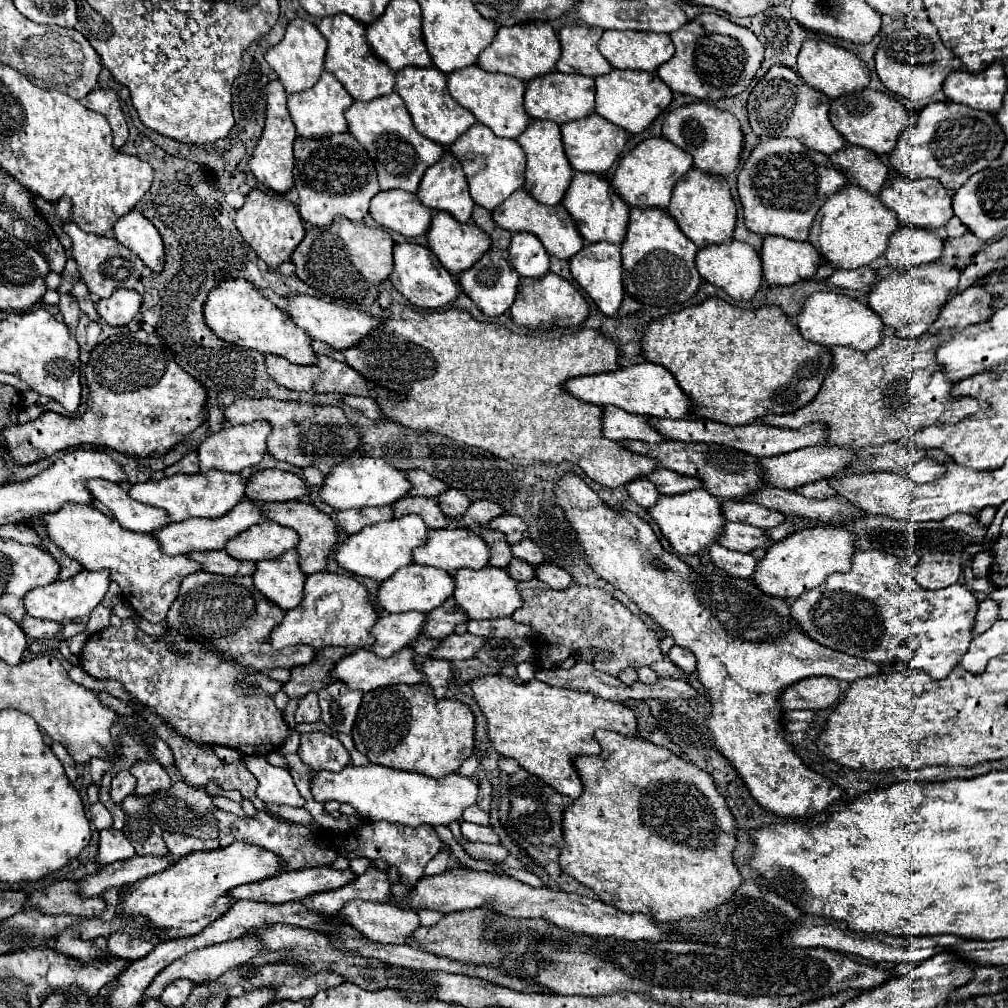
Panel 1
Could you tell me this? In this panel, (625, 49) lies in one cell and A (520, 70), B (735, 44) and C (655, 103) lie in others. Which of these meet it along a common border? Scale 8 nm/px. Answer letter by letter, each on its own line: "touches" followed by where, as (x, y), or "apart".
A: apart
B: touches (673, 53)
C: touches (633, 69)

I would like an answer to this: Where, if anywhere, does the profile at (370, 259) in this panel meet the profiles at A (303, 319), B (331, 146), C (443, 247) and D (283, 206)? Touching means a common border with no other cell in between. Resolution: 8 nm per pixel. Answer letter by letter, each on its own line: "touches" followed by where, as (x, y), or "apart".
A: touches (337, 303)
B: touches (334, 220)
C: apart
D: touches (297, 245)

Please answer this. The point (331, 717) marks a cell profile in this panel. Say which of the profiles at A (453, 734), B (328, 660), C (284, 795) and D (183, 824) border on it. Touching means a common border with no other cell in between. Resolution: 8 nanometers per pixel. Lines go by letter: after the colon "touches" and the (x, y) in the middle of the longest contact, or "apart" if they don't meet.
A: touches (356, 714)
B: touches (324, 686)
C: apart
D: apart

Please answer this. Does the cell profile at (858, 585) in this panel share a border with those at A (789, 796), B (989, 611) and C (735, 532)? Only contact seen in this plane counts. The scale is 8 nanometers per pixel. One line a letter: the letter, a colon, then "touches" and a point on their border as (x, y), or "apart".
A: touches (829, 647)
B: touches (973, 620)
C: apart

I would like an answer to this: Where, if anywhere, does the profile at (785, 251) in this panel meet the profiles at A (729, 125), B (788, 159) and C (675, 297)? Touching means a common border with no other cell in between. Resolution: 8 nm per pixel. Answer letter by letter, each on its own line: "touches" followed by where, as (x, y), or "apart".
A: apart
B: touches (786, 238)
C: apart

